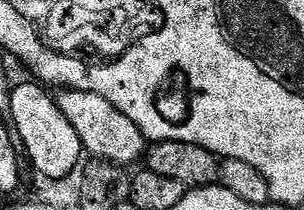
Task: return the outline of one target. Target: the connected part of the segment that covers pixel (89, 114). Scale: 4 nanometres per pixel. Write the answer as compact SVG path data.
M63 90L55 96L55 104L69 118L73 130L77 130L77 138L81 138L83 151L88 157L96 160L106 160L109 163L130 166L144 159L149 147L149 141L132 120L121 114L112 102L99 97L92 92L76 92Z

